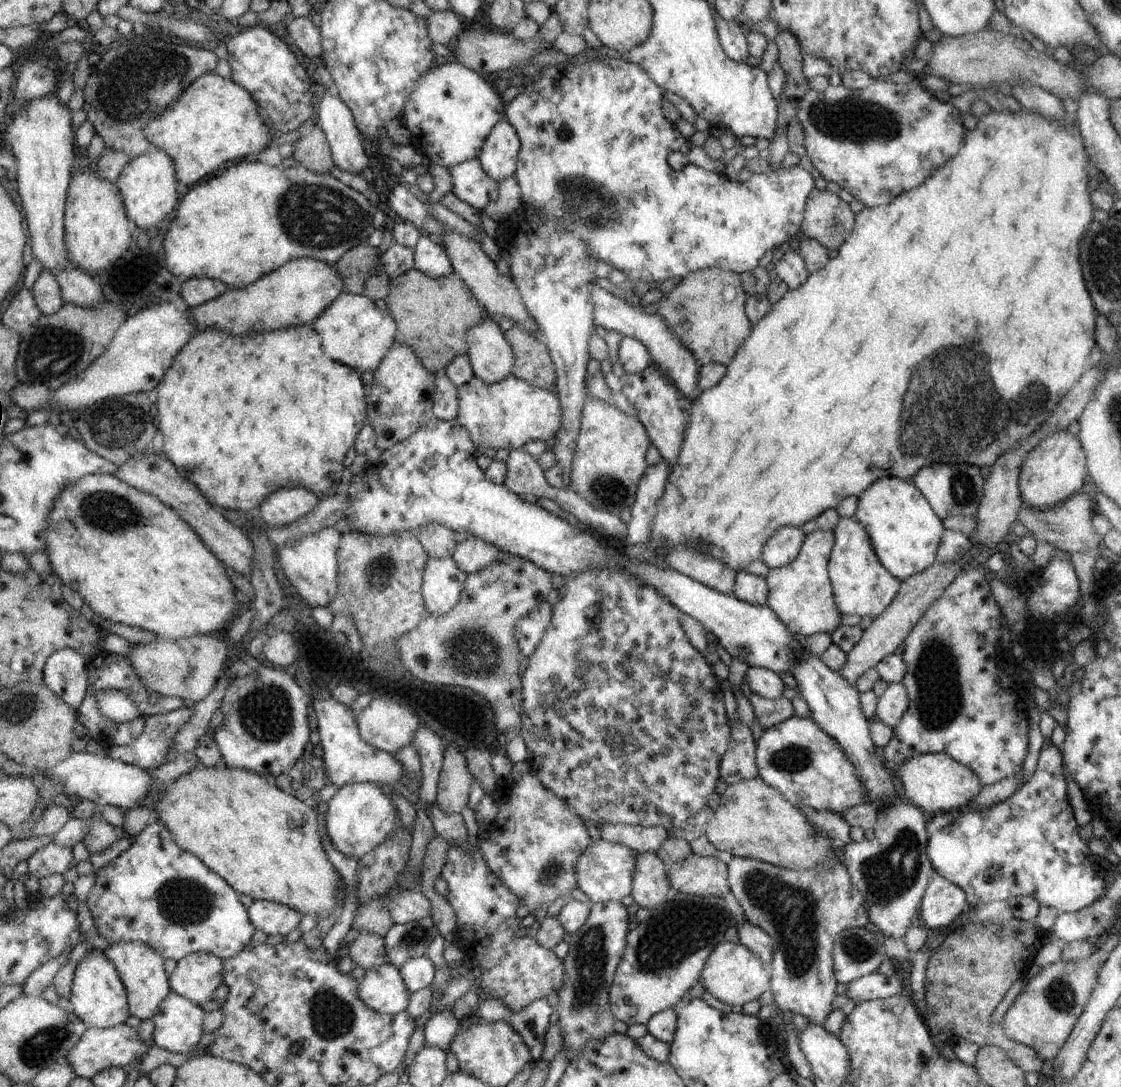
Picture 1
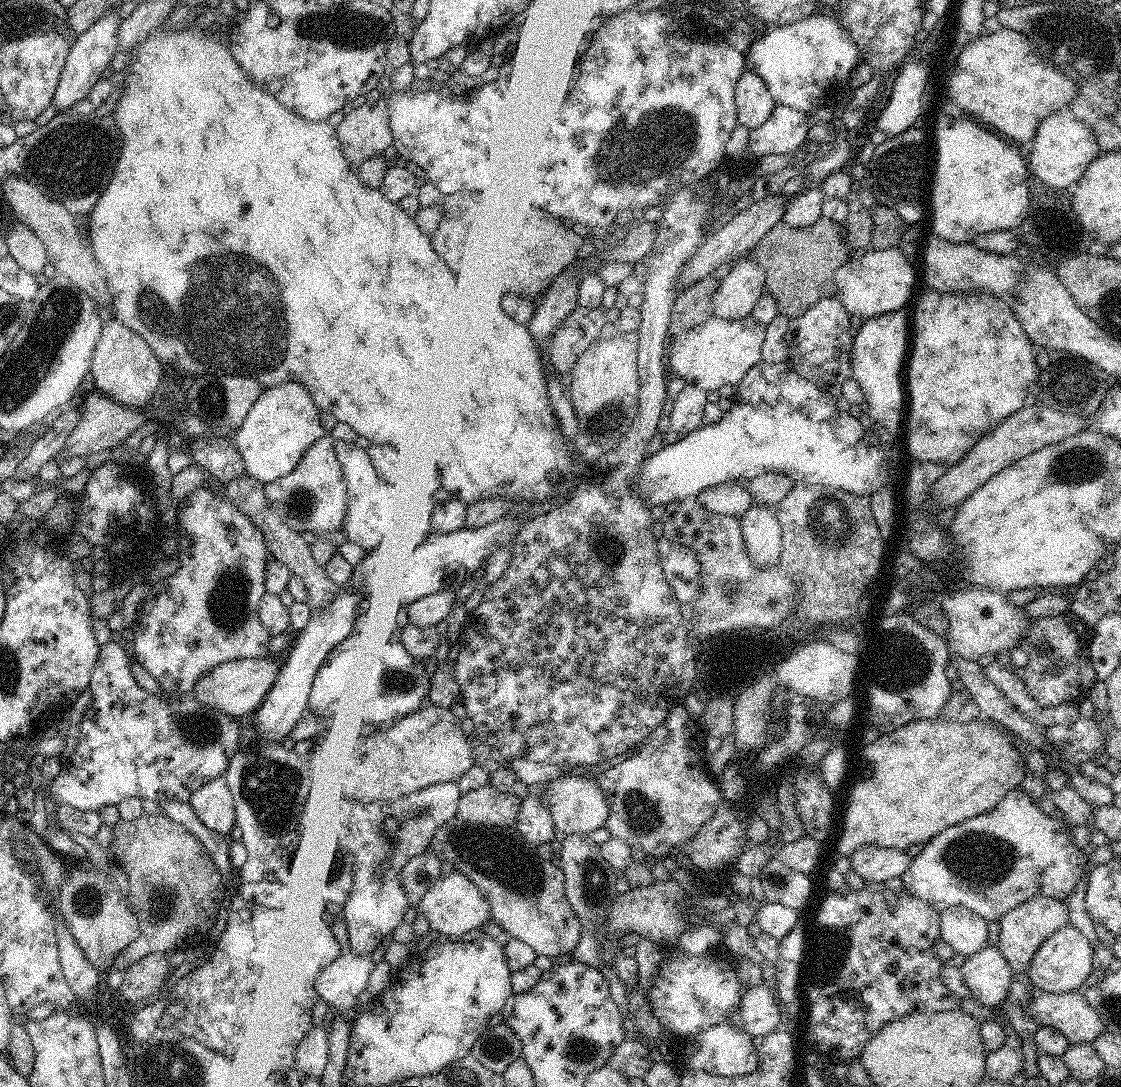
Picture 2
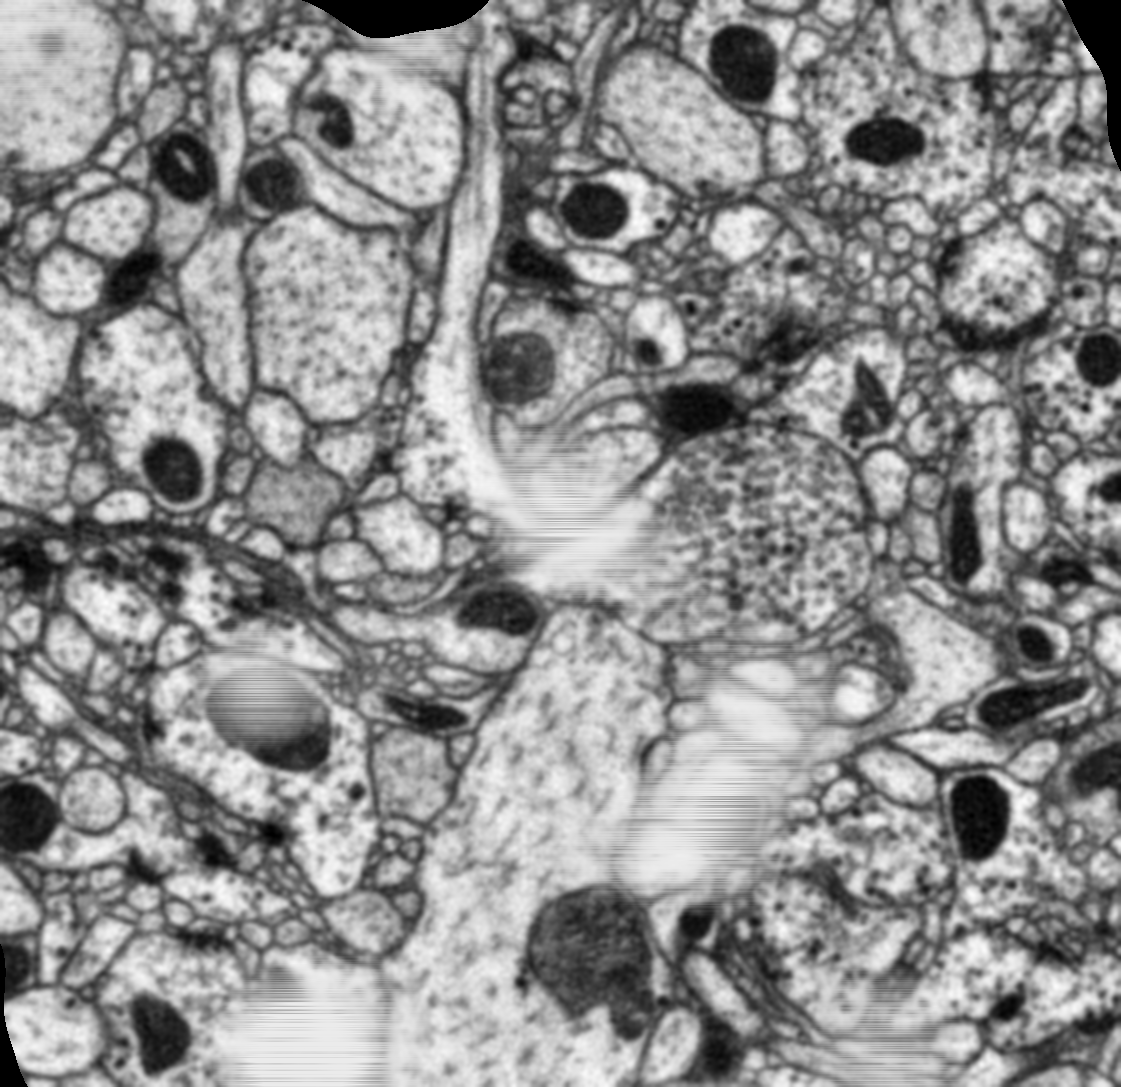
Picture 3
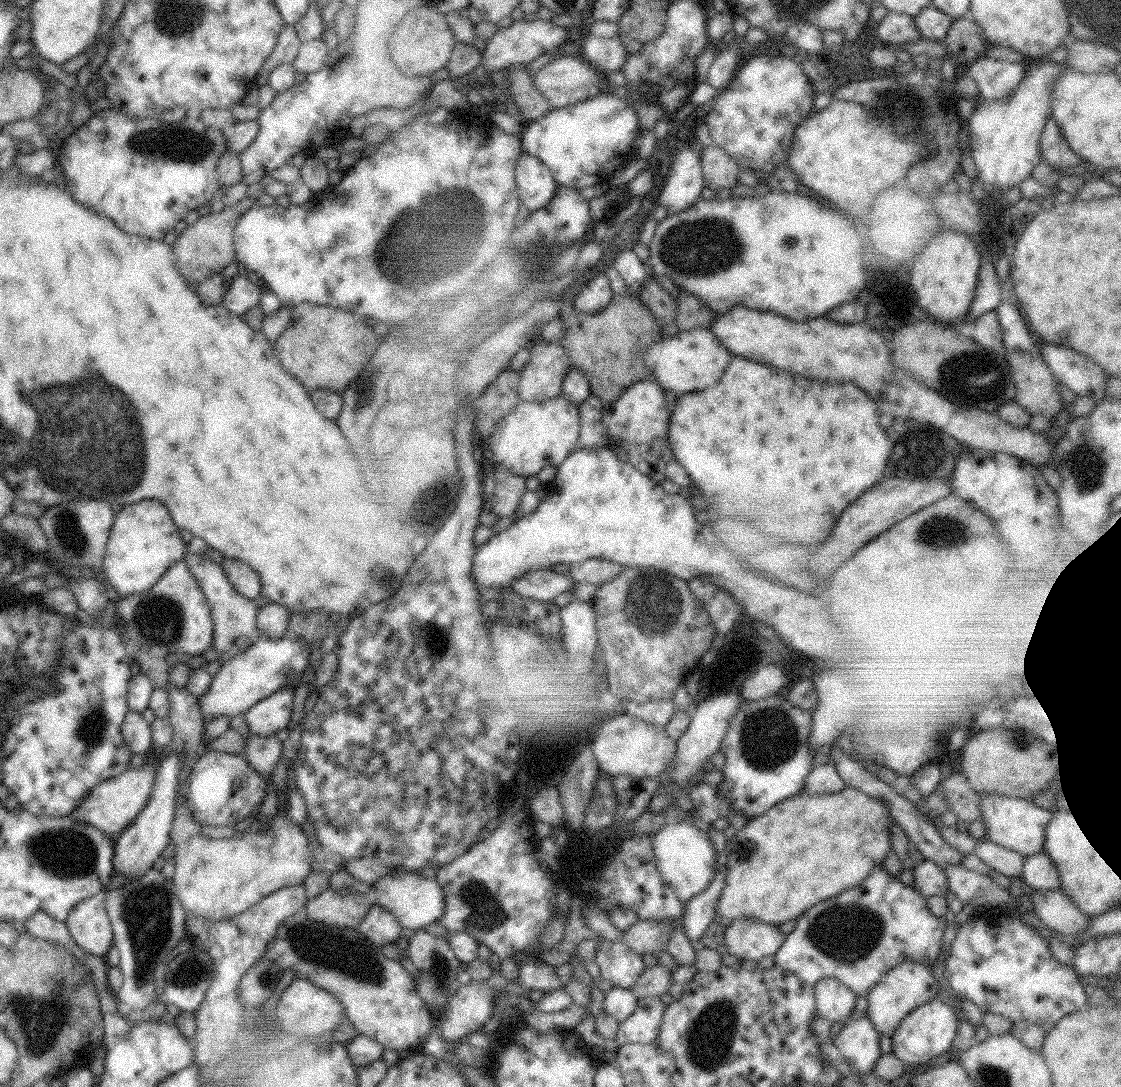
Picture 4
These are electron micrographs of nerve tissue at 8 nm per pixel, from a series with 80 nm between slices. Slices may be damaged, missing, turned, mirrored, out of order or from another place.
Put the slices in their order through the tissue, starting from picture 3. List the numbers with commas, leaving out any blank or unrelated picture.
3, 4, 2, 1

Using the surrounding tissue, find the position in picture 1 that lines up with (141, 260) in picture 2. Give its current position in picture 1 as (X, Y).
(1045, 359)

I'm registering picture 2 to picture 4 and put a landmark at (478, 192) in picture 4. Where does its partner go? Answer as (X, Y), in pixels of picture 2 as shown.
(694, 106)

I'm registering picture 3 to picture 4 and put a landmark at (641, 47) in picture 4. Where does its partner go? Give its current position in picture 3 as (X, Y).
(11, 598)

